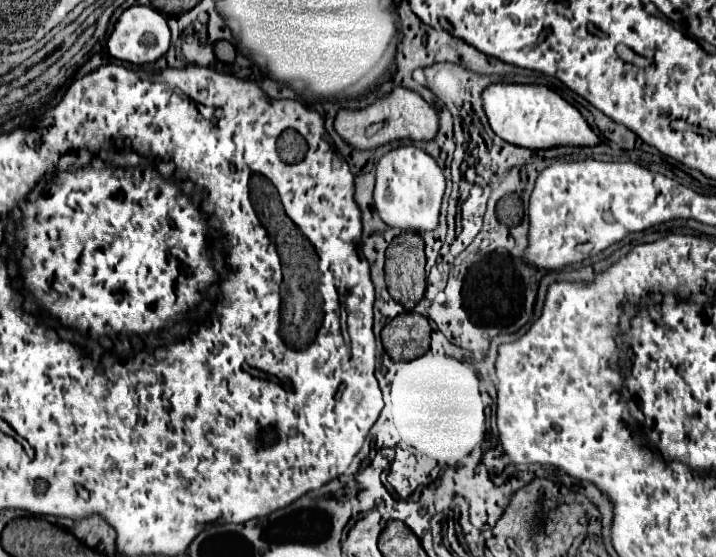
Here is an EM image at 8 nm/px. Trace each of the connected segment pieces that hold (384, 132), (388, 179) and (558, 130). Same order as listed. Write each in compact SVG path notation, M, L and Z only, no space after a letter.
M394 88L390 94L386 94L384 98L378 98L374 104L362 110L340 110L334 120L334 128L350 146L358 150L372 150L398 138L432 140L438 130L438 114L414 90Z
M400 146L384 154L378 162L374 204L380 218L388 226L414 230L414 232L434 230L438 226L438 214L440 214L444 190L446 190L446 178L442 168L422 148Z
M490 84L482 92L482 106L492 130L510 144L524 148L552 146L594 146L598 136L586 124L582 114L560 94L542 84Z

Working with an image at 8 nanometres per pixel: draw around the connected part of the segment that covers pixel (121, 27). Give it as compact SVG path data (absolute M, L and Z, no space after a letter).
M140 4L130 6L122 12L122 16L118 18L118 22L108 38L110 56L132 62L132 64L154 62L162 54L166 54L168 46L170 46L170 28L166 24L166 18L158 10L154 10L150 6L140 6Z

